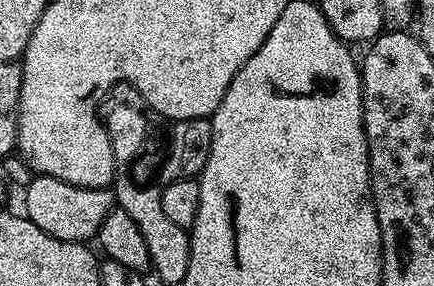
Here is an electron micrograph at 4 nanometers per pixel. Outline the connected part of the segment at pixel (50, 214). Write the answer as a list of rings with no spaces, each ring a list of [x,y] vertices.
[[[46,174],[30,177],[24,190],[25,217],[31,219],[39,228],[43,228],[43,232],[64,242],[85,244],[96,239],[103,220],[107,220],[107,216],[115,209],[112,189],[103,186],[99,188],[72,186]]]

